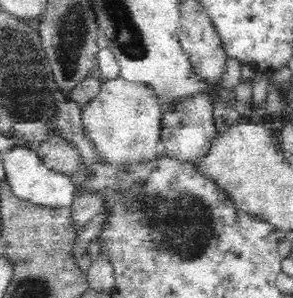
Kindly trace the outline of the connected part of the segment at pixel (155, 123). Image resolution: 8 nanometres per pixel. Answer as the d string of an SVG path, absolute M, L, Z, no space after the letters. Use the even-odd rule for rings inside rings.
M122 76L106 80L100 93L80 108L80 123L91 144L95 168L148 163L160 155L162 115L145 84L126 81Z

